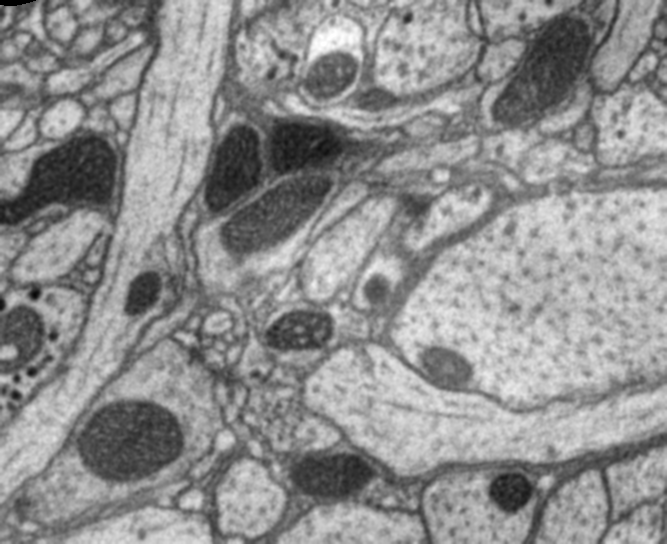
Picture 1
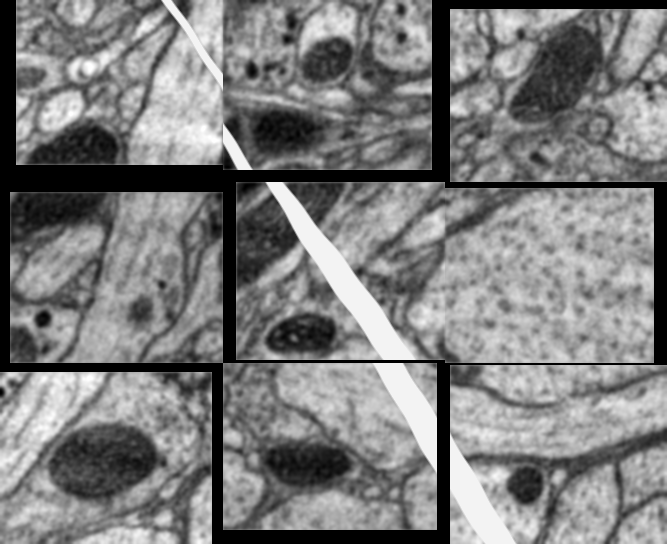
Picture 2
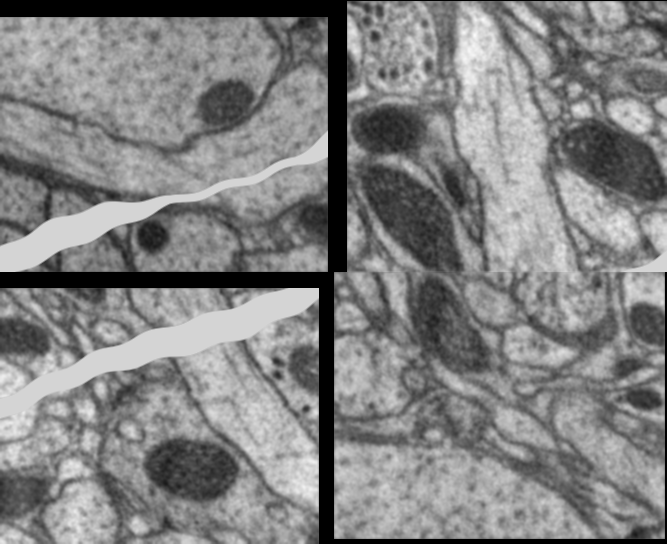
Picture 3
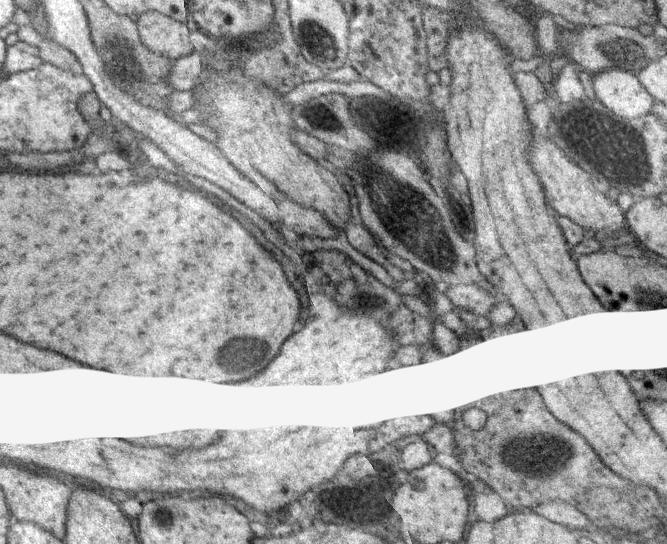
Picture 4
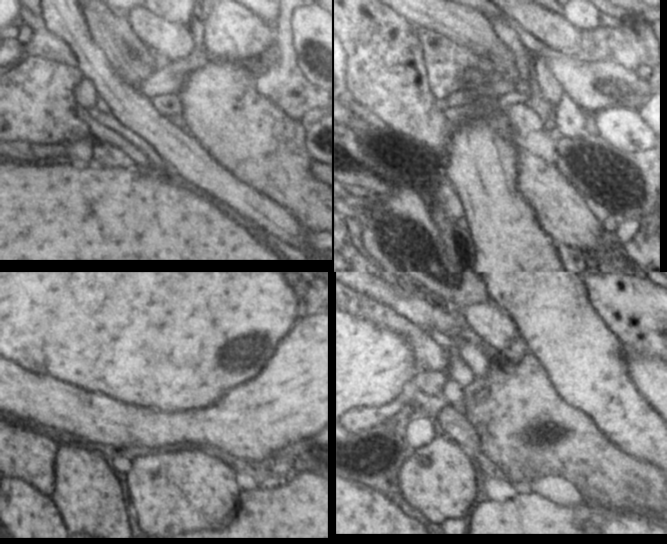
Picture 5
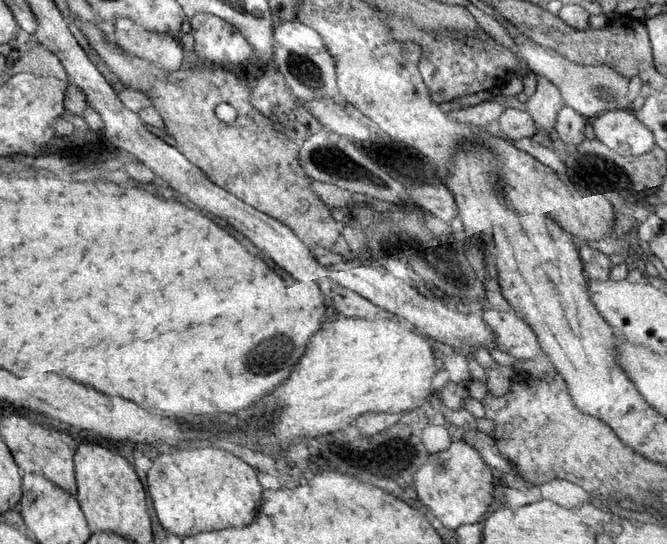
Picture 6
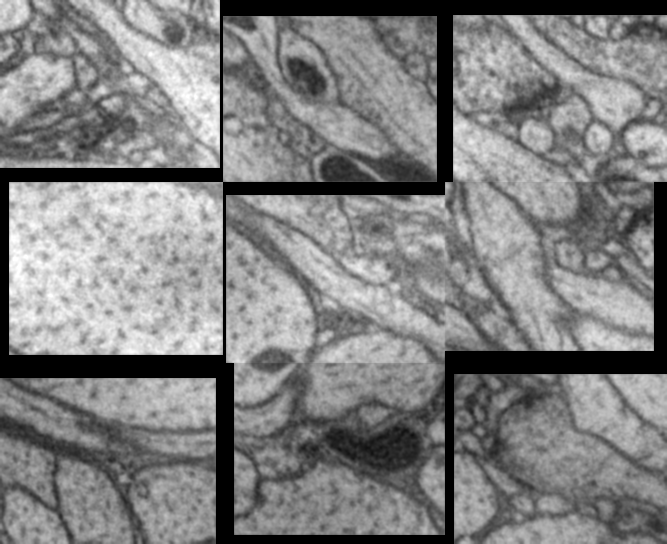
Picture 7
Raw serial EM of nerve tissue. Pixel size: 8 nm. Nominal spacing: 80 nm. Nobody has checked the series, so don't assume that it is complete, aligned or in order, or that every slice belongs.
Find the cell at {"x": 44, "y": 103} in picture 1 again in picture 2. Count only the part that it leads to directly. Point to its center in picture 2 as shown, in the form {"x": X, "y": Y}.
{"x": 22, "y": 128}

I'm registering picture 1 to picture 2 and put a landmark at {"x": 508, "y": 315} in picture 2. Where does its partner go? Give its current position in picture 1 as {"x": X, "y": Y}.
{"x": 509, "y": 316}

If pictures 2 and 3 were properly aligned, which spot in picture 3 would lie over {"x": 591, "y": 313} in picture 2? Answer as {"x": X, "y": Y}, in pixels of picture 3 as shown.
{"x": 60, "y": 36}

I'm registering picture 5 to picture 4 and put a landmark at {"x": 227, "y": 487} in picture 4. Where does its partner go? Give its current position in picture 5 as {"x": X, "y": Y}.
{"x": 214, "y": 443}

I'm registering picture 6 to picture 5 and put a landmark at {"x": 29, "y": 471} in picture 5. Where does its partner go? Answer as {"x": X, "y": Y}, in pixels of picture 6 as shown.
{"x": 48, "y": 474}

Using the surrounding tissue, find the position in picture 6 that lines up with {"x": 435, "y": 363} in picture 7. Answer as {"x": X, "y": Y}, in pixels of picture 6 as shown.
{"x": 437, "y": 368}

